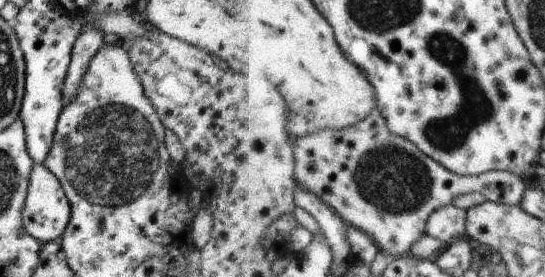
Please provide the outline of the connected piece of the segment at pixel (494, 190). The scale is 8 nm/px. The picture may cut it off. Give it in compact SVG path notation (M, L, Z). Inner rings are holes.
M377 110L363 122L351 128L319 130L315 134L302 136L295 141L296 178L299 186L305 186L320 196L346 220L348 224L364 230L372 236L378 246L395 257L409 256L417 242L428 234L432 215L441 208L453 205L461 195L481 192L489 201L523 206L527 194L527 180L511 171L492 170L484 175L459 175L428 153L423 152L412 140L388 127L386 118Z

